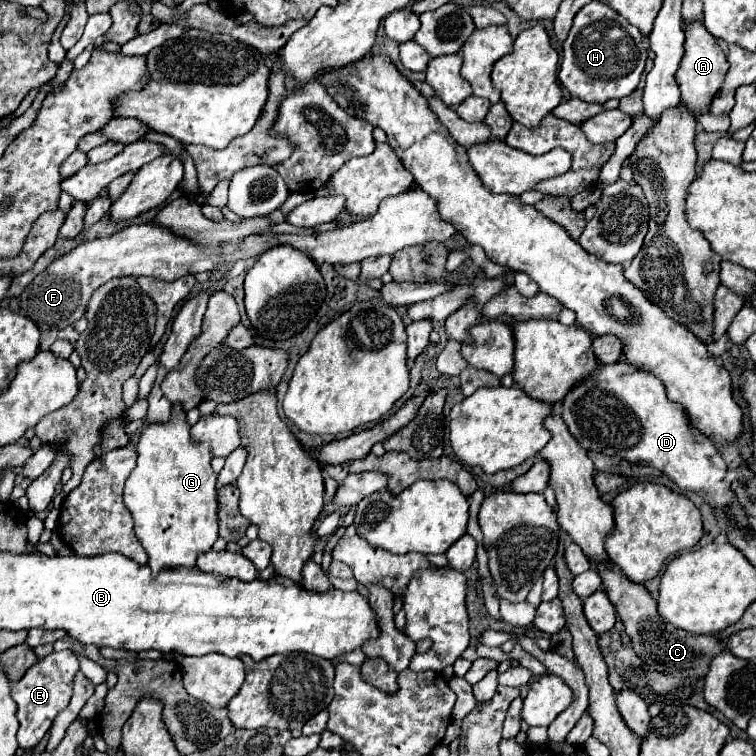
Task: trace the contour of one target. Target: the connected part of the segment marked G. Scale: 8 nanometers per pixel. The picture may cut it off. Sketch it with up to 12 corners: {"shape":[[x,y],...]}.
{"shape":[[145,424],[125,506],[153,574],[217,540],[211,446]]}

